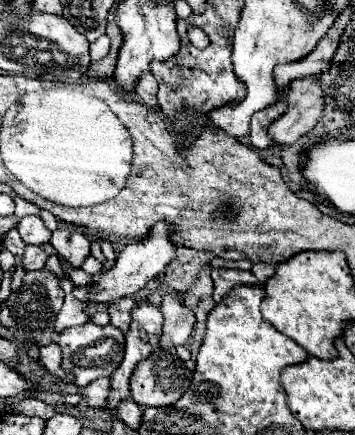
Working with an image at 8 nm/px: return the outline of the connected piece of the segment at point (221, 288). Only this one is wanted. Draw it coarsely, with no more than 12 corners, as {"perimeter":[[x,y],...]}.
{"perimeter":[[212,270],[214,302],[238,284],[256,284],[252,272]]}

